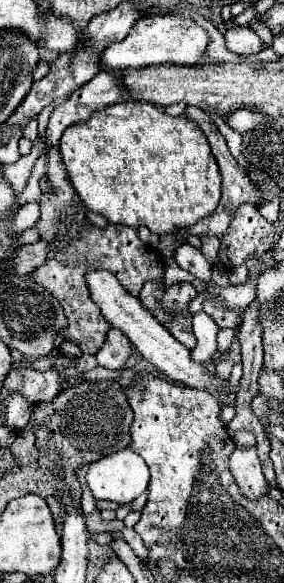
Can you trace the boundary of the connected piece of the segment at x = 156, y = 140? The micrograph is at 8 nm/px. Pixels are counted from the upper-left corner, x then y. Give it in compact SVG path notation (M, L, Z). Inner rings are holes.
M122 101L94 111L88 121L76 123L64 131L60 155L82 203L90 211L104 215L108 223L128 227L146 225L152 233L164 235L176 229L190 229L200 219L210 217L220 203L222 175L204 133L190 119L170 117L152 103Z

